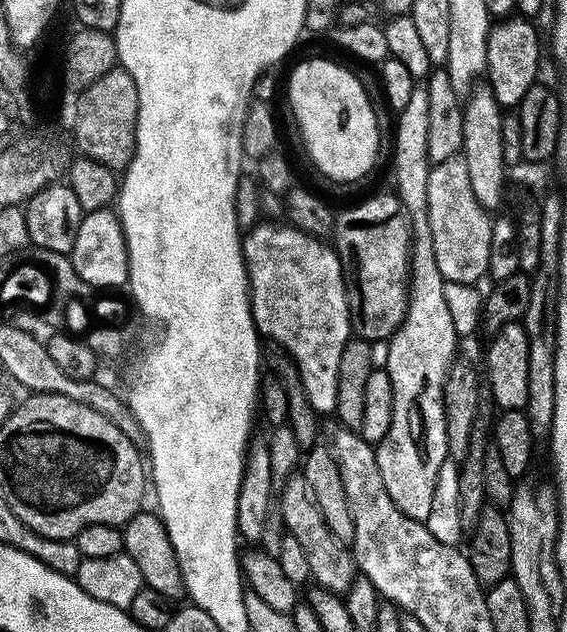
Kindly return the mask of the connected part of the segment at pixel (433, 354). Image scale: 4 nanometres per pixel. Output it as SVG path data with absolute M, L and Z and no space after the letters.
M415 85L411 103L396 119L394 182L398 185L396 196L402 201L414 227L414 248L410 251L410 307L404 324L389 341L391 351L385 368L391 376L395 396L392 426L387 438L376 449L380 476L384 476L384 488L388 488L392 504L396 504L404 516L426 523L428 516L432 516L432 500L436 500L440 468L444 468L450 458L444 384L450 367L459 357L460 337L444 296L447 283L440 272L440 264L436 264L436 248L432 244L428 216L428 180L432 169L428 156L428 85Z

